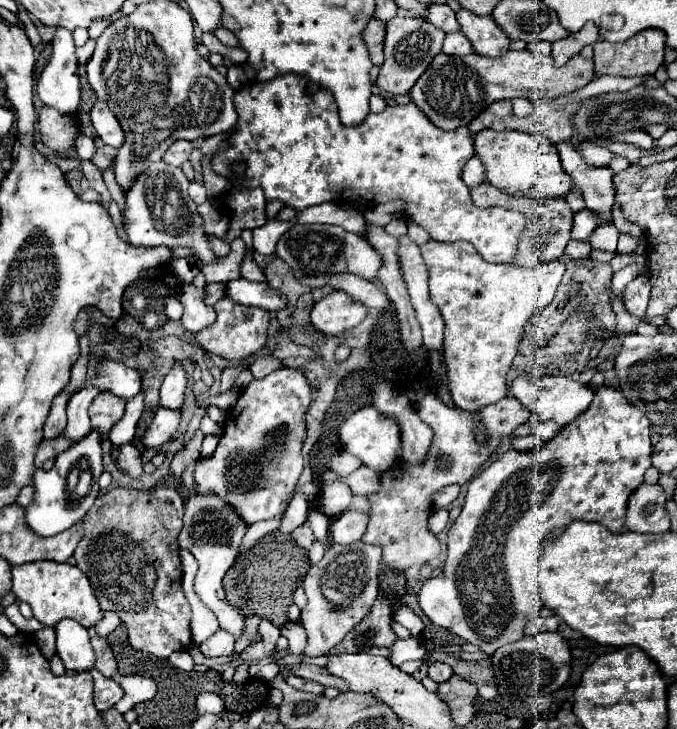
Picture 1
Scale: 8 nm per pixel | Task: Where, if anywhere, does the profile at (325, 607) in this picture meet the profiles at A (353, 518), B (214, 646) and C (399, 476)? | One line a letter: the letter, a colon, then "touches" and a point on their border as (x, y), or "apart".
A: touches (346, 544)
B: apart
C: touches (379, 548)

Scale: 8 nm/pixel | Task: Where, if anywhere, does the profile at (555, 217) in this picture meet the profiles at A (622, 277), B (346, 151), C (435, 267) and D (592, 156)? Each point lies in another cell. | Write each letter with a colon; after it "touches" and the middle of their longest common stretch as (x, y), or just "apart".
A: apart
B: touches (504, 208)
C: touches (536, 265)
D: apart

